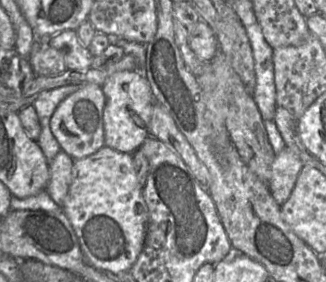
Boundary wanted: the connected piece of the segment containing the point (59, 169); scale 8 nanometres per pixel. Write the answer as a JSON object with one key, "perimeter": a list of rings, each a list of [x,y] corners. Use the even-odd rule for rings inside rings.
{"perimeter":[[[61,149],[48,163],[50,179],[46,191],[60,207],[63,206],[71,184],[73,162],[74,159]]]}

